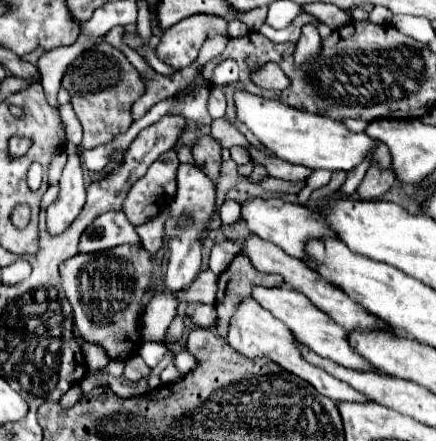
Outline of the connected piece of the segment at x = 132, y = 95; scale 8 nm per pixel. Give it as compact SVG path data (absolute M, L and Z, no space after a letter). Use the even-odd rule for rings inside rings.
M99 43L83 51L63 75L61 87L67 89L71 95L71 105L83 125L83 149L93 149L97 145L111 143L115 135L125 133L133 119L131 119L131 105L145 93L145 85L137 73L137 69L129 63L121 49Z

